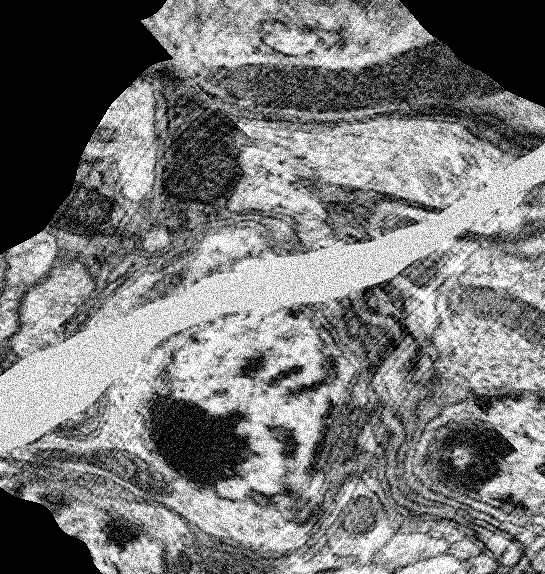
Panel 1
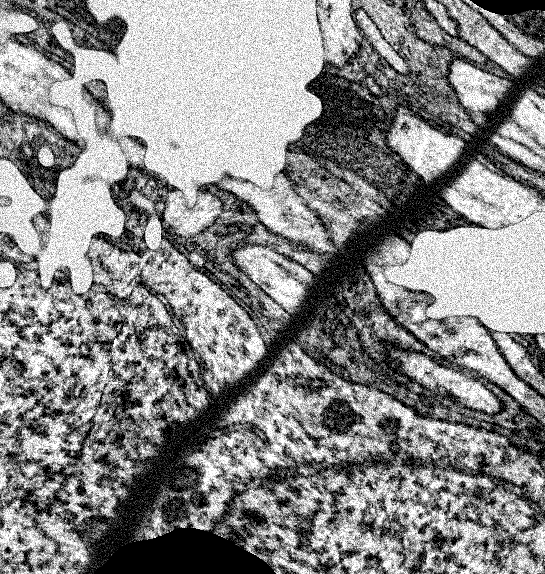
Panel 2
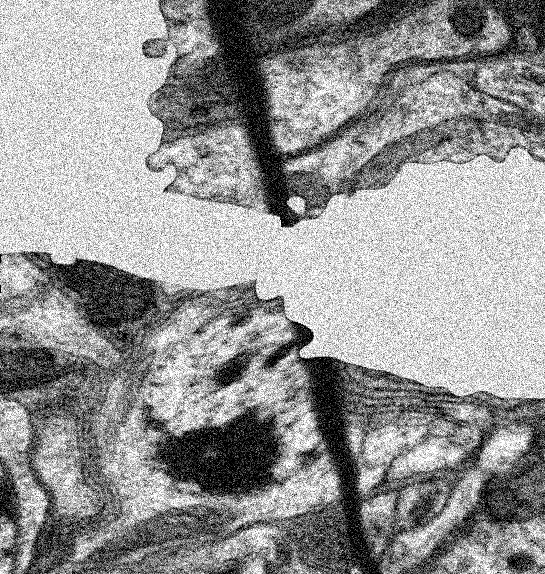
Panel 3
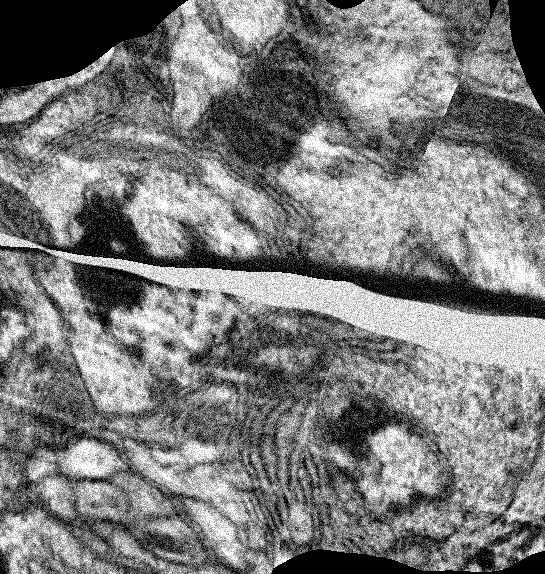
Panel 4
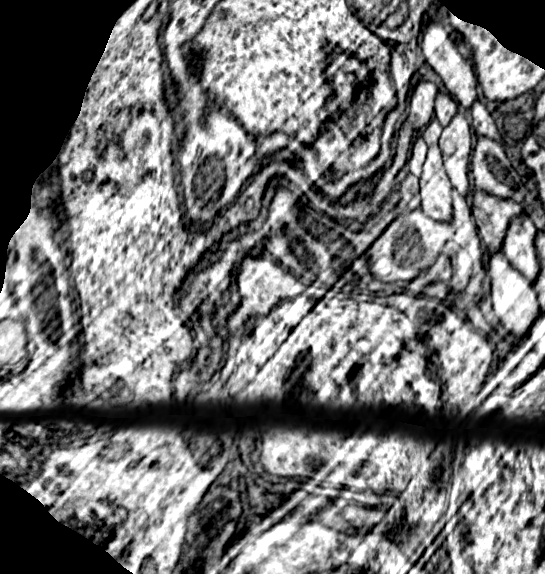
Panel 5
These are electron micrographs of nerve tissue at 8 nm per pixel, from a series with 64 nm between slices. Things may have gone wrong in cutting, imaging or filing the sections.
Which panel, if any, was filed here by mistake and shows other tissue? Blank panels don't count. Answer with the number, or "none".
2

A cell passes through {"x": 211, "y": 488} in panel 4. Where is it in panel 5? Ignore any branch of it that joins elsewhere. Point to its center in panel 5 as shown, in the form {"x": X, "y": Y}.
{"x": 436, "y": 189}

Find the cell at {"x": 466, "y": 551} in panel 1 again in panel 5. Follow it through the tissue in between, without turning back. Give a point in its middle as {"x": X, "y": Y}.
{"x": 432, "y": 133}

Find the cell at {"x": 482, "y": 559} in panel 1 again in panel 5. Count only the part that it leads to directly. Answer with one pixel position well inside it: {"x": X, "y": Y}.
{"x": 445, "y": 108}

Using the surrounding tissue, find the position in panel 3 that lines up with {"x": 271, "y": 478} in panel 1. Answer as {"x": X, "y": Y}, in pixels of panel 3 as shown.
{"x": 310, "y": 434}

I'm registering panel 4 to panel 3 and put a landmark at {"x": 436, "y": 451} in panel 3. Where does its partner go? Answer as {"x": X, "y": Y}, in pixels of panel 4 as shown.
{"x": 221, "y": 538}

